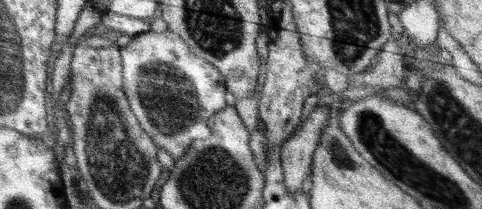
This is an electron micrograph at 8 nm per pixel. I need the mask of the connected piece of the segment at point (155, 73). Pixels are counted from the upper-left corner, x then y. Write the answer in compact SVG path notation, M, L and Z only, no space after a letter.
M171 30L165 32L143 32L120 43L122 58L122 89L127 97L129 109L135 115L139 127L149 134L158 149L163 149L174 161L182 158L194 141L209 139L207 119L217 111L225 109L226 82L217 68L199 58Z

